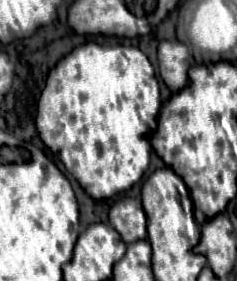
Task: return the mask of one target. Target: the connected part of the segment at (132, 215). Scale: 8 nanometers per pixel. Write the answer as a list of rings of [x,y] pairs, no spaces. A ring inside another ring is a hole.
[[[121,198],[109,210],[109,222],[125,244],[147,240],[147,218],[137,198]]]

